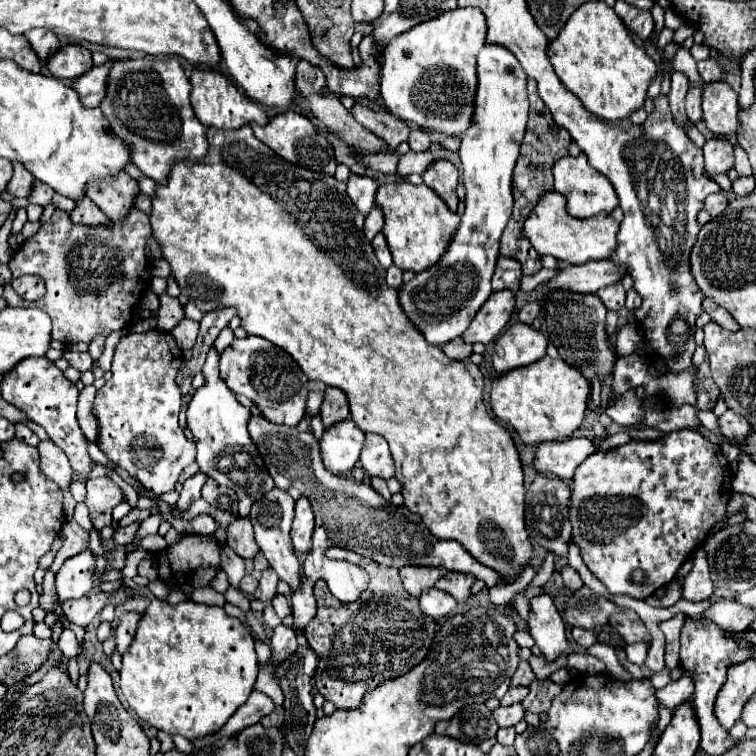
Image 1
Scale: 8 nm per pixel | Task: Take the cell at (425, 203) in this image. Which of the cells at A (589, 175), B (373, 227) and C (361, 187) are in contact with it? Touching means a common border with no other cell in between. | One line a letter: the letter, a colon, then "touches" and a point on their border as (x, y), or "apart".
A: apart
B: touches (382, 216)
C: touches (375, 195)

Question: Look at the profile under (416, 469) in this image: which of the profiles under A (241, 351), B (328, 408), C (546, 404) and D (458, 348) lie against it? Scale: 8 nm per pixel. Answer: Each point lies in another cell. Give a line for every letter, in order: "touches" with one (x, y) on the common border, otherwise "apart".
A: touches (285, 351)
B: touches (345, 395)
C: touches (505, 425)
D: touches (451, 358)

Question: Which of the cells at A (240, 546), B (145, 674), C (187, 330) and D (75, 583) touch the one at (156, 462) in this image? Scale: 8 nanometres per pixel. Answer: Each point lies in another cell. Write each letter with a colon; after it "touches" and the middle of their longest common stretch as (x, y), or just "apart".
A: apart
B: apart
C: touches (176, 342)
D: apart

